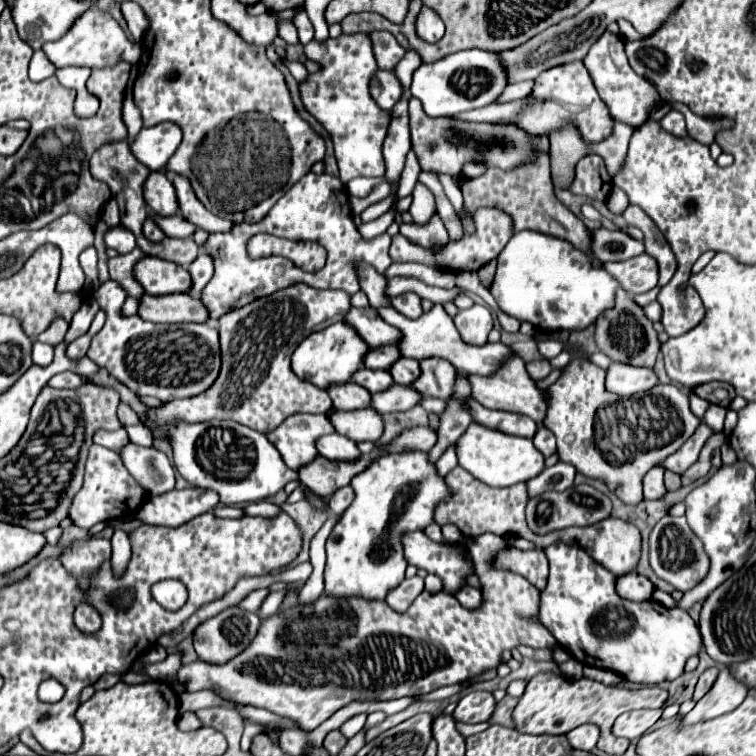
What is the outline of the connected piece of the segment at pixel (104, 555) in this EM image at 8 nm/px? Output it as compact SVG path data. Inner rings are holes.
M92 536L88 540L78 540L66 546L60 554L60 562L70 574L74 574L80 580L80 586L86 588L90 576L100 568L104 560L111 558L111 555L110 540Z

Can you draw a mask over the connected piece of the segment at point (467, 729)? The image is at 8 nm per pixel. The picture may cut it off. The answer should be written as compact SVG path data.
M458 722L456 728L458 728L458 732L466 738L466 736L476 734L476 732L484 732L484 730L488 728L488 724L486 724L486 722L484 722L484 724L462 724L462 722Z

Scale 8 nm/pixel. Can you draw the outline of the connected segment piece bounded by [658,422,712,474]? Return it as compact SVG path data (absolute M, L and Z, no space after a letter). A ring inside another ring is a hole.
M702 422L700 428L696 430L696 434L674 454L670 454L668 458L664 458L658 466L662 466L664 470L670 470L674 474L682 474L686 472L696 460L698 460L698 454L700 454L700 448L704 446L704 442L712 436L712 430Z

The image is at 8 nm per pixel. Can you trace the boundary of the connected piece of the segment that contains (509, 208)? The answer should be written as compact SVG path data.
M534 150L536 160L526 162L510 172L504 172L500 168L488 168L486 174L464 180L462 182L462 196L464 196L464 208L472 214L478 208L498 208L506 212L512 218L512 232L520 230L534 230L546 236L554 236L560 240L570 242L578 250L586 252L590 258L592 254L588 252L588 242L590 242L590 230L578 220L556 196L554 196L554 186L550 182L550 158L542 150Z

